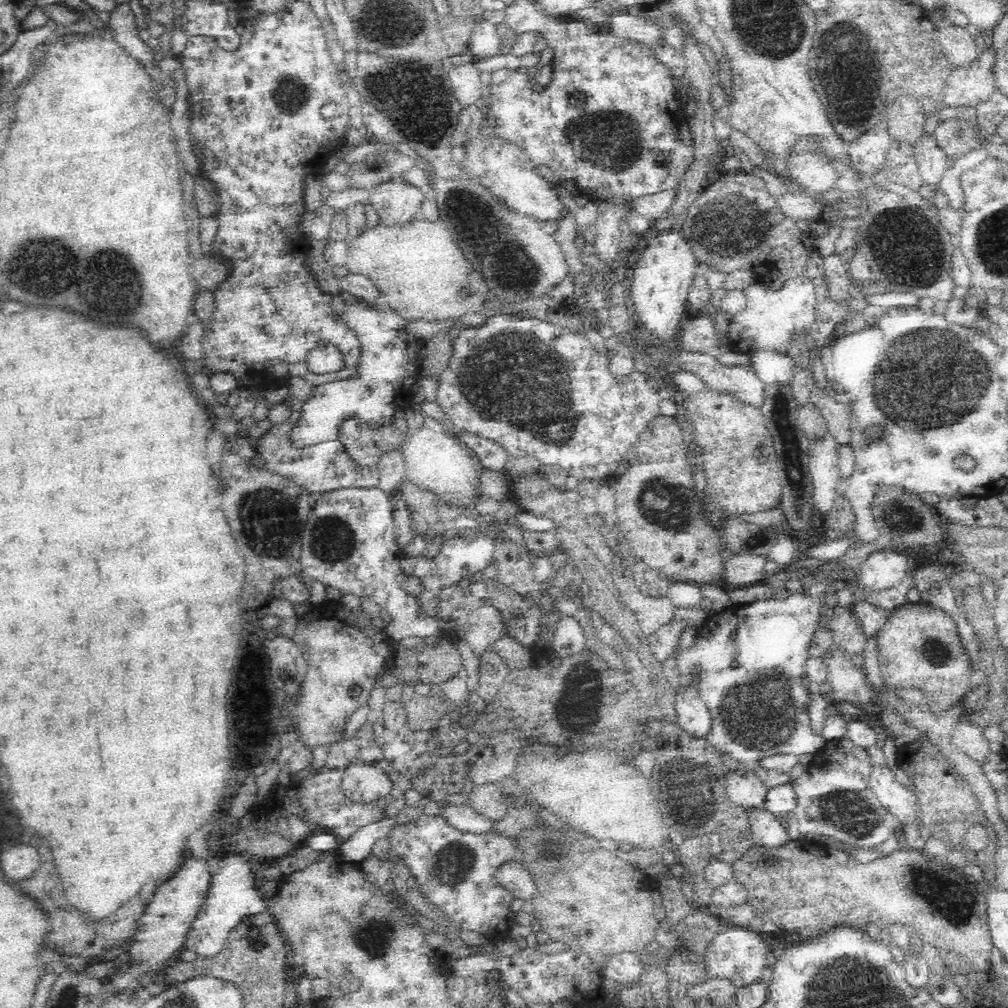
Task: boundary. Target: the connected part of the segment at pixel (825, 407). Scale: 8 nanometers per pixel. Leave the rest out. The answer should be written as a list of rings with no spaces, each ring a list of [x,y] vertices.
[[[815,386],[809,396],[827,422],[830,433],[836,437],[838,444],[848,445],[851,442],[851,426],[849,425],[850,411],[846,404],[838,402],[824,390],[825,387]]]

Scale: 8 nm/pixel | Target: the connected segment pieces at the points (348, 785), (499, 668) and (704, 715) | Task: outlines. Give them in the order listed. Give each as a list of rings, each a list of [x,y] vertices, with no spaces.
[[[358,758],[352,763],[341,785],[342,792],[350,802],[368,806],[374,800],[390,794],[392,779],[382,770],[366,766]]]
[[[486,649],[478,655],[481,659],[480,669],[475,671],[474,685],[477,687],[478,694],[490,702],[494,700],[494,696],[506,680],[509,667],[491,649]]]
[[[680,687],[675,695],[675,711],[678,712],[678,726],[684,728],[690,736],[705,738],[712,730],[712,717],[698,702],[698,694],[694,694],[695,687]]]

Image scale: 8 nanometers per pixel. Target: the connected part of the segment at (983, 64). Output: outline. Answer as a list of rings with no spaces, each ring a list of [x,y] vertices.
[[[988,46],[970,66],[954,68],[942,90],[944,106],[964,111],[989,100],[997,88],[996,52],[996,46]]]

